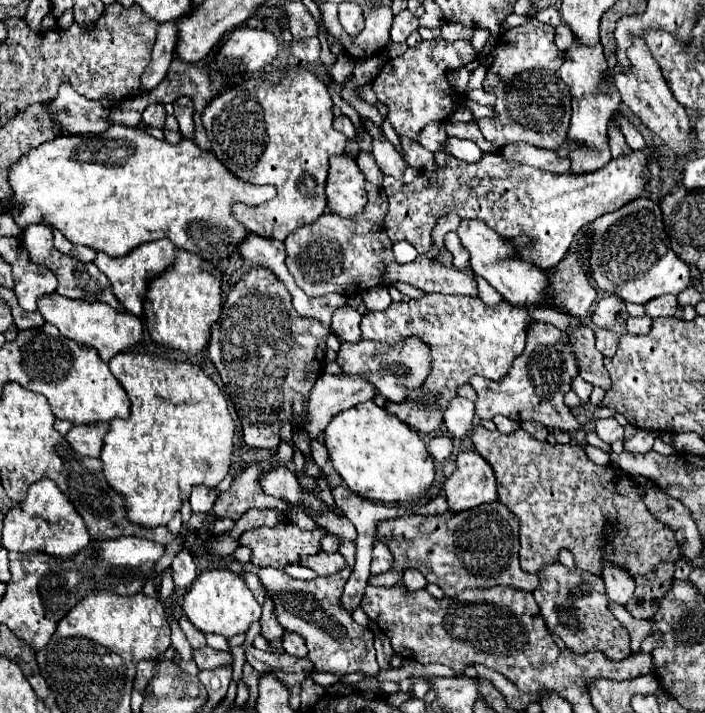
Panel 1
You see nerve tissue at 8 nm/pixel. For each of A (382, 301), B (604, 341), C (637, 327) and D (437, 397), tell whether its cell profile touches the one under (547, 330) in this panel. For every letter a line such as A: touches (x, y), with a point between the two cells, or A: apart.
A: apart
B: apart
C: apart
D: touches (512, 362)

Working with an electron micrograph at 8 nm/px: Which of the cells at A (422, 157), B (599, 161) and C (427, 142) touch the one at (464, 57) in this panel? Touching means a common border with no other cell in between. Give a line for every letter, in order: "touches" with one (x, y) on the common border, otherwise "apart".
A: touches (408, 137)
B: apart
C: touches (427, 125)

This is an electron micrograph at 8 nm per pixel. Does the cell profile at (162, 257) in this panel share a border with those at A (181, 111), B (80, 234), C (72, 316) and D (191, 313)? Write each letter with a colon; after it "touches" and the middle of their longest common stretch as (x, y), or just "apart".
A: apart
B: touches (137, 247)
C: touches (134, 314)
D: touches (155, 275)

